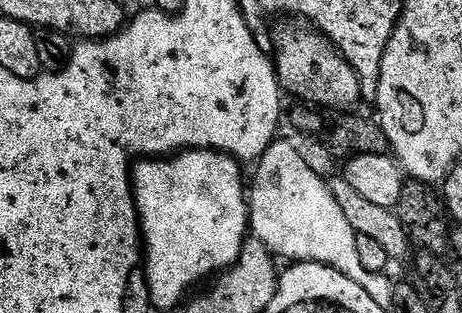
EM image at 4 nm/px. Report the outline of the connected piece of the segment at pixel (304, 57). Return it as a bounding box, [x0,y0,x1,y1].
[274,20,362,112]

